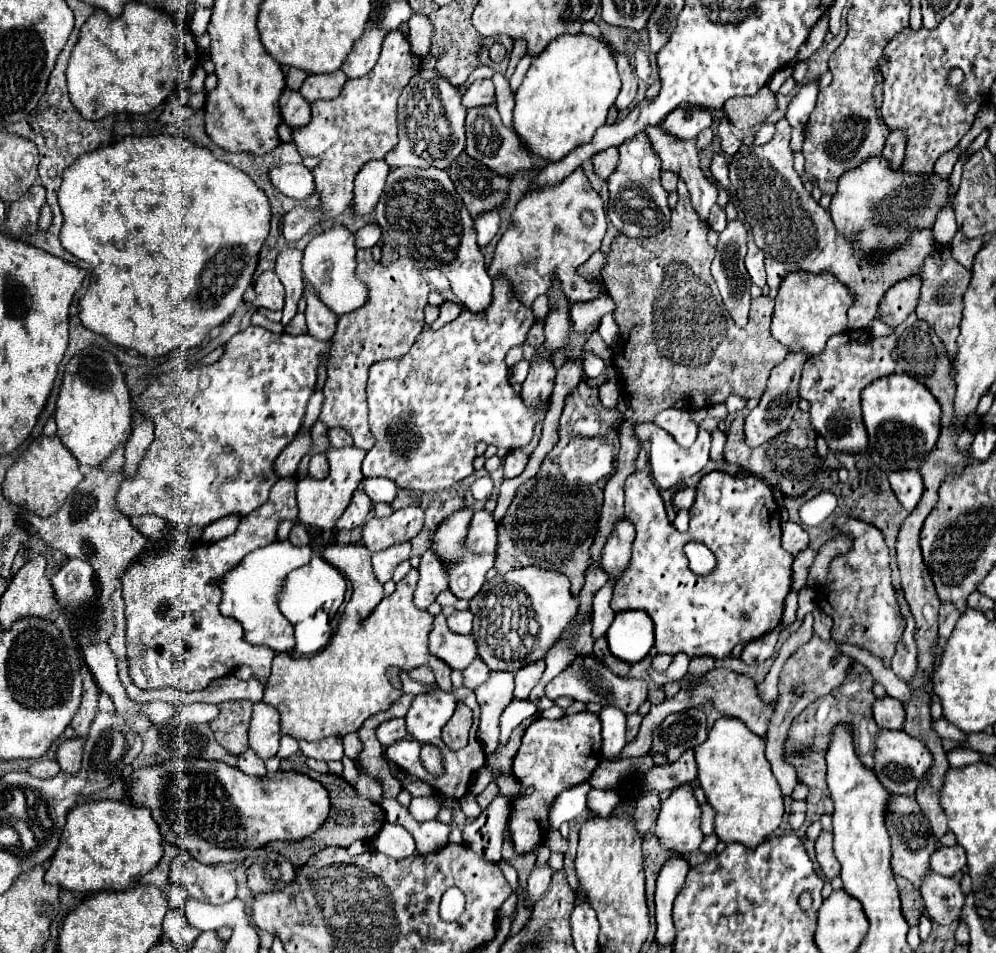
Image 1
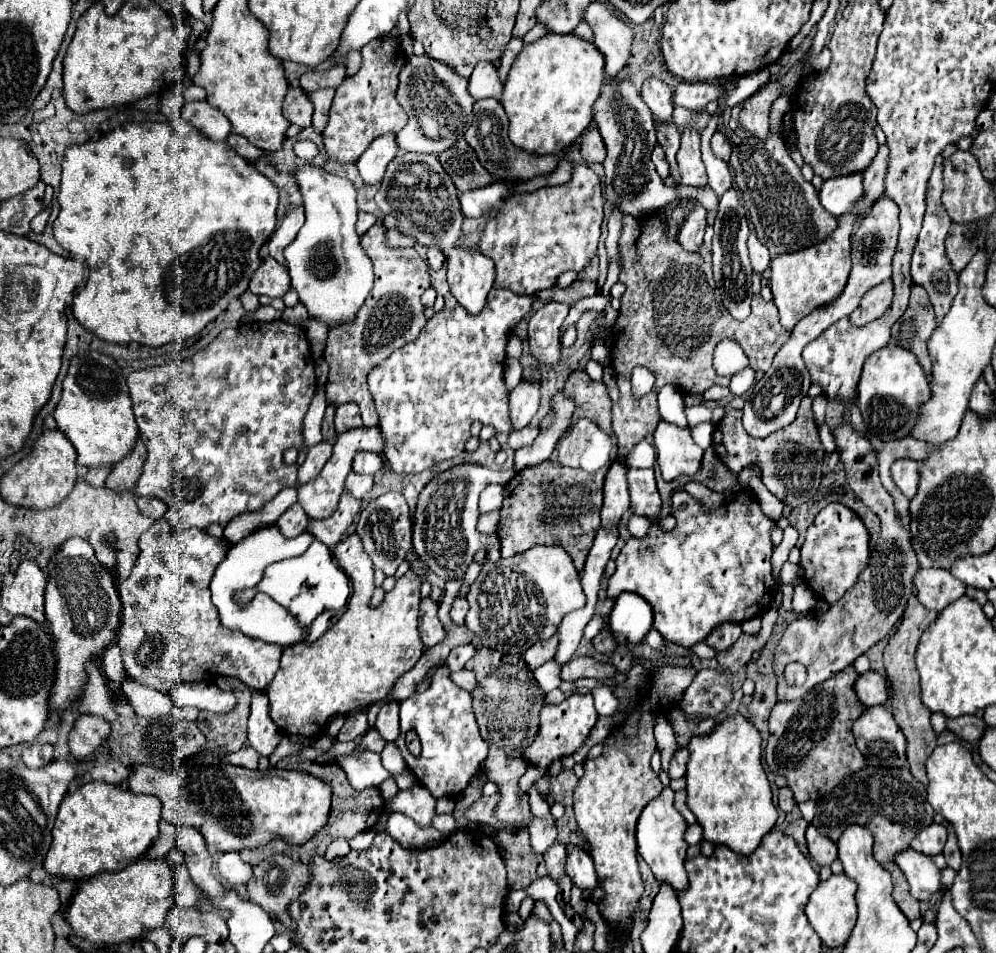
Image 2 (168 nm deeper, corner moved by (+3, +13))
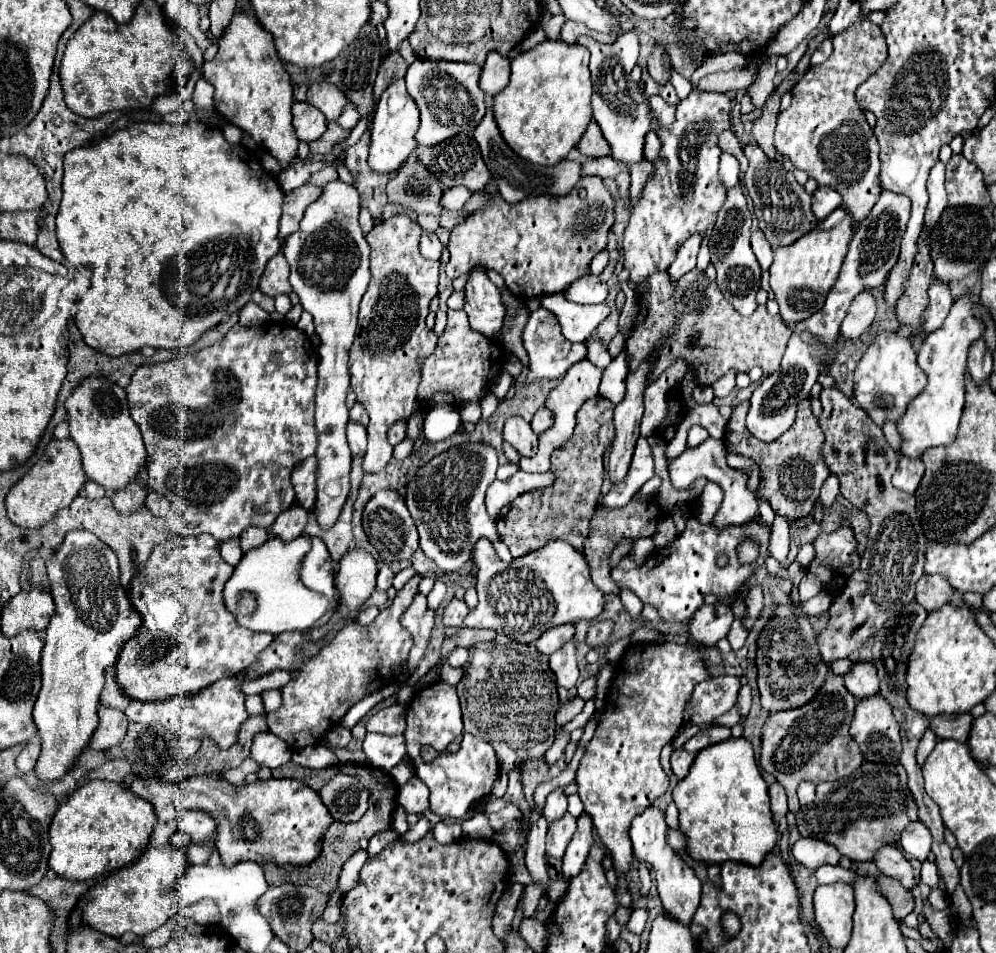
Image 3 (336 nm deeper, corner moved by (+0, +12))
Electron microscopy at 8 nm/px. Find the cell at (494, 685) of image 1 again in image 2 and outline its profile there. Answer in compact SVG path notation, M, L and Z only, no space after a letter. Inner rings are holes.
M467 669L451 673L451 681L453 681L457 687L463 687L463 689L467 689L467 691L473 691L475 685L477 685L473 671L467 671Z

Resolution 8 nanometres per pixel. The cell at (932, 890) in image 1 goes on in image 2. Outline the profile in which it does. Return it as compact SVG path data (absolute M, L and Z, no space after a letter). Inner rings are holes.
M907 847L899 851L899 855L895 855L895 863L905 873L909 881L909 891L915 899L929 901L943 891L941 871L935 867L931 857Z

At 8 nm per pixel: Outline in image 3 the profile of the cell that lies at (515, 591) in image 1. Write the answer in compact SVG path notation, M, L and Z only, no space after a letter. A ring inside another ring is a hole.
M488 540L474 546L478 564L478 606L468 614L464 626L488 628L500 634L500 640L534 644L546 630L578 620L592 620L604 608L604 594L592 584L590 568L582 552L566 542L550 542L526 556L504 562Z

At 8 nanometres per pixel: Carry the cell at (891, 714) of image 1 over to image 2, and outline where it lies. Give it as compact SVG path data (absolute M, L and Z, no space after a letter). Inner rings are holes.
M867 671L855 681L855 693L865 707L883 705L887 701L887 679L875 671Z

